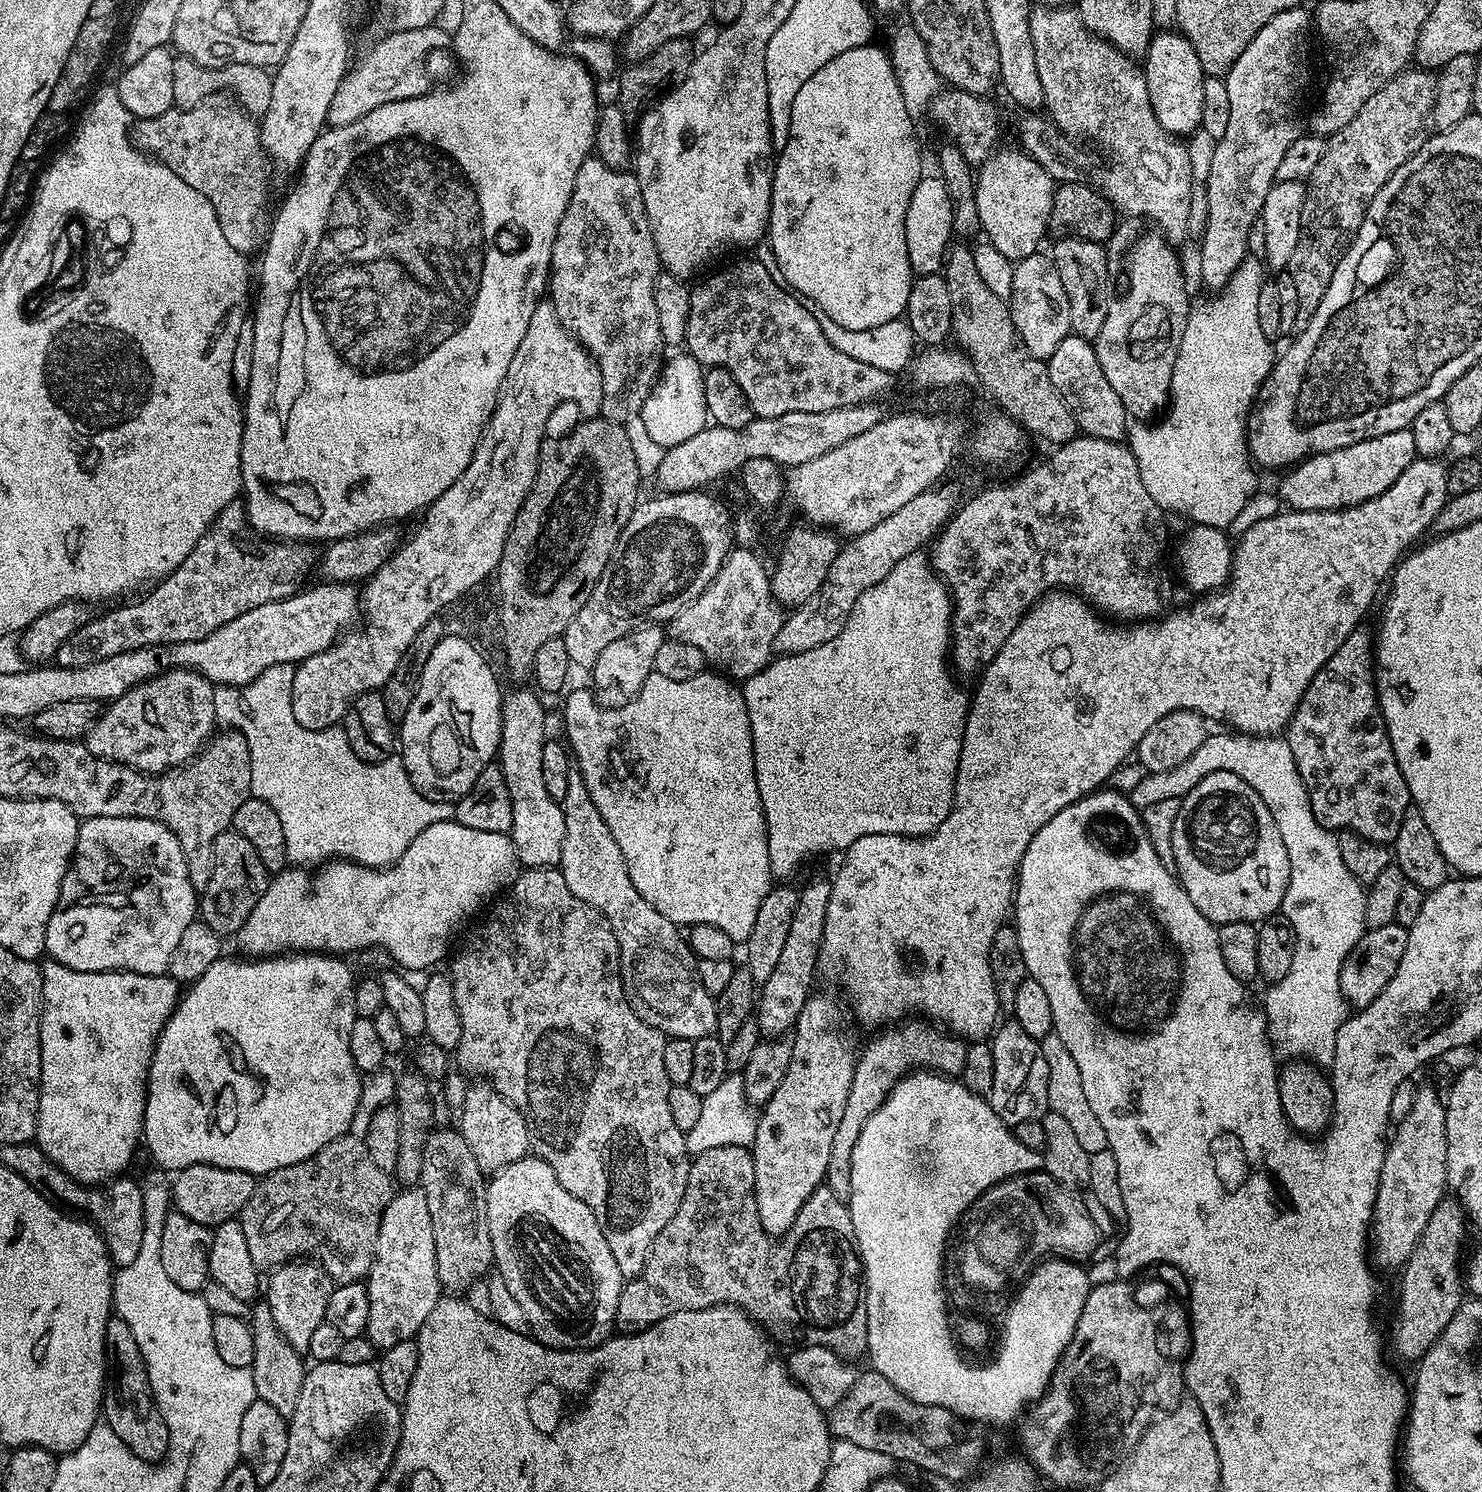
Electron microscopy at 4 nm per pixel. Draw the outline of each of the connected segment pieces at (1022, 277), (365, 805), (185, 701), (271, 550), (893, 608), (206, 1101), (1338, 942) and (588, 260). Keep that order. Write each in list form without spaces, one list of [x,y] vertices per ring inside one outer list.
[[[1051,255],[1027,256],[1025,260],[1015,261],[1014,265],[1013,289],[1007,298],[1012,321],[1026,350],[1030,350],[1034,358],[1047,361],[1054,350],[1058,350],[1058,342],[1072,332],[1070,298],[1066,298],[1066,286],[1062,286],[1062,277],[1058,275],[1058,266],[1054,266]]]
[[[290,664],[270,666],[261,676],[243,685],[240,708],[223,705],[222,712],[233,720],[235,727],[243,731],[250,750],[250,790],[257,800],[266,802],[282,822],[282,834],[286,834],[286,850],[289,861],[296,866],[319,866],[337,858],[361,864],[364,868],[387,868],[396,863],[402,854],[434,822],[453,819],[456,806],[426,798],[408,780],[404,763],[393,754],[377,764],[367,764],[350,746],[346,734],[339,727],[324,732],[306,730],[294,718],[292,687],[295,667]]]
[[[178,667],[168,671],[172,672],[161,671],[151,680],[134,685],[129,692],[111,701],[105,707],[108,708],[105,712],[103,709],[97,715],[86,737],[90,754],[101,756],[104,760],[112,760],[115,764],[124,764],[128,768],[136,768],[145,774],[159,774],[189,763],[199,753],[217,727],[215,726],[216,712],[218,716],[217,689],[201,672]]]
[[[233,502],[225,506],[214,518],[214,522],[198,538],[194,550],[186,554],[186,562],[165,576],[151,590],[145,591],[141,600],[133,604],[124,604],[105,616],[89,619],[87,624],[76,629],[62,646],[58,646],[54,657],[55,663],[62,668],[77,668],[90,666],[94,662],[102,662],[102,658],[110,658],[114,654],[126,654],[143,648],[159,649],[160,644],[171,646],[201,640],[210,635],[218,626],[226,626],[226,622],[234,622],[234,618],[242,618],[254,606],[262,606],[271,600],[285,600],[305,587],[307,578],[318,564],[318,552],[308,542],[281,542],[275,538],[265,538],[254,534],[254,529],[248,522],[248,513],[244,511],[243,503]]]
[[[923,551],[912,552],[906,558],[902,558],[902,562],[898,562],[898,566],[894,566],[894,570],[890,570],[890,574],[886,574],[886,578],[882,578],[882,582],[870,586],[870,590],[866,590],[861,594],[858,602],[854,602],[854,610],[850,610],[850,618],[846,622],[846,626],[842,626],[842,630],[837,636],[830,638],[830,642],[822,642],[822,646],[814,646],[814,650],[806,650],[802,654],[794,654],[793,656],[781,655],[779,658],[773,659],[772,663],[767,664],[758,674],[754,674],[748,680],[743,681],[742,691],[744,693],[744,701],[746,702],[746,714],[750,718],[750,734],[752,735],[752,749],[754,750],[754,770],[758,778],[758,794],[762,798],[764,824],[768,828],[768,853],[770,854],[770,870],[773,877],[780,878],[780,876],[790,875],[811,852],[837,851],[836,853],[839,853],[854,842],[858,842],[858,838],[866,838],[866,834],[929,836],[935,828],[942,826],[942,822],[946,822],[946,818],[952,813],[952,799],[956,793],[958,762],[962,754],[962,738],[964,737],[964,727],[968,721],[968,710],[970,707],[969,693],[964,693],[952,681],[953,673],[950,671],[950,637],[952,635],[953,607],[952,594],[948,591],[948,585],[936,575],[929,557]]]
[[[315,952],[239,959],[218,959],[210,966],[210,970],[206,970],[206,974],[202,974],[202,978],[191,981],[189,988],[192,989],[189,992],[187,989],[181,995],[180,1003],[172,1011],[172,1017],[156,1037],[156,1049],[148,1071],[148,1097],[142,1140],[146,1148],[148,1144],[148,1152],[156,1163],[153,1165],[172,1174],[186,1166],[205,1164],[222,1166],[226,1170],[246,1170],[252,1176],[263,1178],[274,1170],[294,1166],[294,1162],[302,1162],[318,1154],[322,1146],[345,1135],[349,1131],[355,1111],[358,1110],[362,1074],[358,1066],[354,1066],[354,1058],[350,1055],[350,1030],[357,1018],[354,1006],[357,977],[352,976],[348,969],[348,964],[344,961],[347,959],[336,954]]]
[[[1232,730],[1224,731],[1228,732],[1213,731],[1206,738],[1206,742],[1202,742],[1202,746],[1198,746],[1198,750],[1194,750],[1194,754],[1186,758],[1186,762],[1182,762],[1182,766],[1176,766],[1169,772],[1141,775],[1141,780],[1133,786],[1132,792],[1130,791],[1130,799],[1134,807],[1141,810],[1147,810],[1151,804],[1160,804],[1163,800],[1176,802],[1198,782],[1202,782],[1204,776],[1215,772],[1238,774],[1238,778],[1254,786],[1256,793],[1266,802],[1270,814],[1274,814],[1274,822],[1278,822],[1282,842],[1286,842],[1286,854],[1290,854],[1290,882],[1286,886],[1282,914],[1290,918],[1290,926],[1294,926],[1296,935],[1294,962],[1290,962],[1286,978],[1267,989],[1269,992],[1265,994],[1264,1004],[1262,1003],[1262,1011],[1268,1018],[1268,1040],[1281,1057],[1303,1058],[1308,1062],[1328,1062],[1332,1059],[1338,1030],[1350,1015],[1349,1002],[1340,993],[1340,975],[1346,958],[1366,931],[1366,888],[1358,878],[1354,878],[1354,874],[1350,874],[1350,870],[1346,870],[1346,862],[1342,862],[1339,839],[1318,822],[1310,804],[1308,787],[1302,782],[1302,774],[1298,772],[1287,739],[1280,736],[1249,736],[1237,734]]]
[[[589,158],[578,166],[578,178],[574,178],[574,190],[570,194],[570,202],[566,206],[566,214],[562,214],[562,222],[558,222],[558,234],[554,238],[552,251],[552,267],[550,269],[550,303],[558,314],[562,326],[576,341],[596,360],[603,378],[604,404],[601,408],[603,419],[615,424],[627,425],[640,415],[642,403],[646,402],[653,388],[661,367],[666,359],[666,345],[662,338],[662,329],[658,326],[658,310],[654,307],[654,282],[661,274],[658,250],[654,246],[654,234],[650,234],[650,222],[646,218],[646,206],[642,202],[642,186],[638,186],[638,178],[631,171],[619,172],[599,158]]]

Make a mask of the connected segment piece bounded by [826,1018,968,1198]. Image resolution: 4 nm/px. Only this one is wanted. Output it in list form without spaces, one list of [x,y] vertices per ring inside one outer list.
[[[912,1018],[907,1022],[885,1027],[873,1036],[876,1037],[865,1048],[863,1045],[862,1051],[856,1057],[850,1094],[846,1094],[842,1119],[838,1122],[838,1131],[835,1132],[834,1142],[830,1145],[826,1186],[842,1198],[847,1197],[850,1190],[850,1158],[854,1154],[854,1142],[858,1142],[858,1134],[862,1134],[862,1126],[870,1118],[870,1114],[874,1114],[874,1110],[878,1110],[878,1106],[886,1102],[888,1092],[895,1086],[897,1080],[917,1070],[927,1070],[956,1078],[959,1077],[962,1066],[966,1066],[968,1044],[943,1027],[920,1018]]]

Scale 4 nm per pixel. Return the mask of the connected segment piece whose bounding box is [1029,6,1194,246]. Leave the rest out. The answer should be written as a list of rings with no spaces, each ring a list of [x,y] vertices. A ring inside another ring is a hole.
[[[1033,7],[1029,14],[1030,34],[1033,36],[1034,46],[1034,63],[1038,68],[1039,81],[1042,82],[1042,94],[1044,95],[1044,105],[1047,115],[1053,124],[1060,131],[1073,138],[1081,138],[1085,136],[1092,144],[1097,144],[1102,151],[1108,155],[1108,169],[1100,176],[1099,191],[1103,192],[1105,198],[1116,209],[1117,213],[1123,214],[1128,218],[1139,218],[1151,225],[1156,231],[1163,234],[1168,239],[1168,243],[1173,246],[1180,246],[1183,240],[1189,239],[1186,225],[1190,218],[1190,190],[1194,183],[1192,171],[1190,170],[1190,154],[1188,153],[1187,143],[1183,139],[1170,135],[1166,130],[1162,130],[1162,126],[1158,122],[1158,118],[1154,118],[1154,110],[1150,106],[1150,94],[1146,90],[1146,78],[1144,77],[1143,67],[1133,57],[1127,56],[1125,52],[1119,52],[1110,42],[1106,42],[1100,36],[1094,35],[1090,30],[1086,30],[1086,26],[1082,22],[1079,11],[1075,7],[1056,8],[1051,12],[1048,8]]]

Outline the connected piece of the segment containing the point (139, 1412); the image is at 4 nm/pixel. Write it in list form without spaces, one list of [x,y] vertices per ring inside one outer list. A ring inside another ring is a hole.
[[[115,1314],[108,1317],[104,1358],[106,1375],[102,1405],[103,1423],[108,1424],[110,1430],[114,1430],[114,1434],[118,1434],[118,1438],[122,1438],[124,1445],[138,1458],[153,1462],[163,1460],[168,1453],[168,1428],[152,1393],[142,1350],[138,1350],[138,1342],[134,1342],[134,1333],[130,1331],[130,1326],[126,1326],[126,1322],[122,1322],[122,1318]]]

